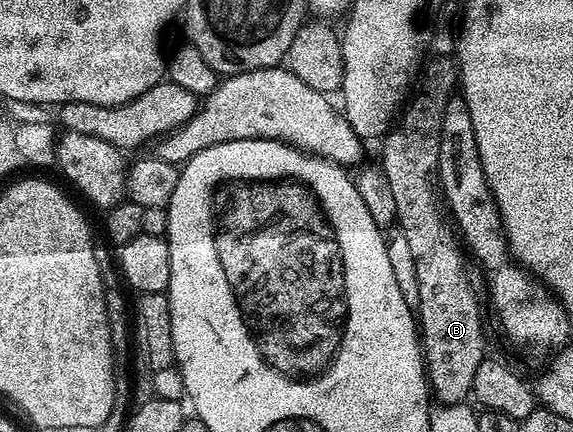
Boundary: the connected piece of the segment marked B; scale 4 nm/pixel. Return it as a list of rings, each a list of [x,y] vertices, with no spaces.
[[[435,57],[432,60],[431,64],[428,62],[422,68],[419,92],[417,87],[415,100],[414,95],[410,100],[411,108],[409,103],[398,122],[382,136],[381,168],[393,191],[398,230],[409,243],[417,271],[420,298],[417,330],[430,390],[436,400],[461,403],[471,395],[473,373],[477,373],[477,365],[481,365],[485,358],[483,323],[479,317],[475,293],[463,272],[463,259],[459,256],[461,249],[456,236],[441,207],[439,212],[435,204],[437,187],[432,179],[439,170],[441,121],[448,99],[456,94],[460,82],[459,68],[456,60],[451,57]]]

